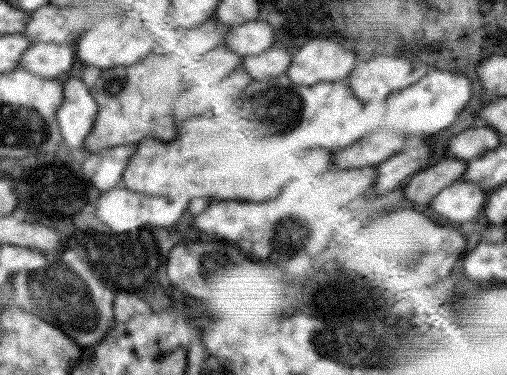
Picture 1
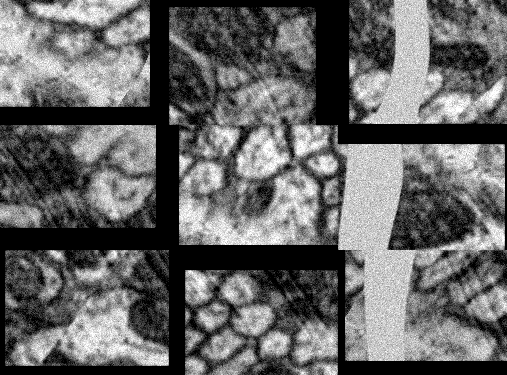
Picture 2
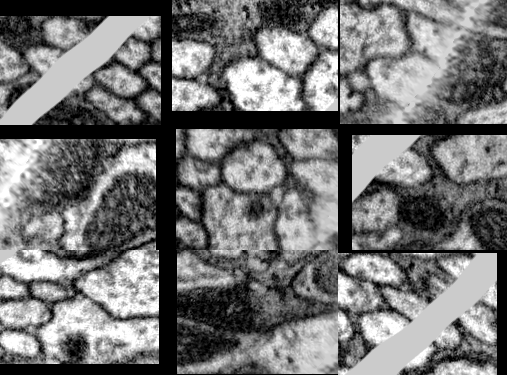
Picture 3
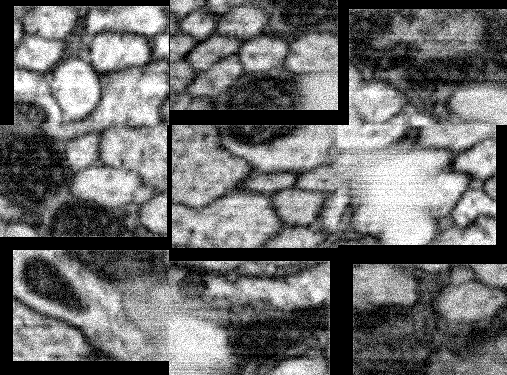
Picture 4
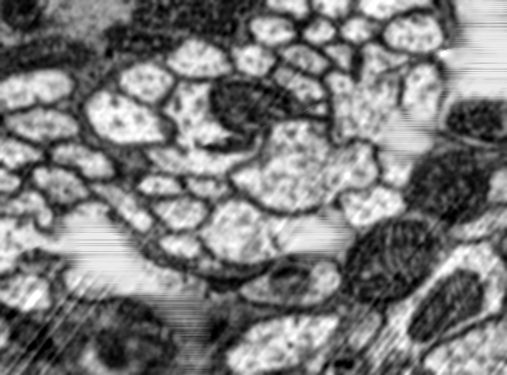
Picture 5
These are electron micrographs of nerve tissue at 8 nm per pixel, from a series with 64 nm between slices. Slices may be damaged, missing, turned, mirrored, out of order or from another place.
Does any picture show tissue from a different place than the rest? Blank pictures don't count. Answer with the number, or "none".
none

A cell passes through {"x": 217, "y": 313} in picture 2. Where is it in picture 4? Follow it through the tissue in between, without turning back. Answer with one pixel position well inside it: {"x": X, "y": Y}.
{"x": 201, "y": 24}

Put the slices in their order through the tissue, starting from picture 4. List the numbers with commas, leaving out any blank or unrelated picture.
4, 5, 3, 1, 2

